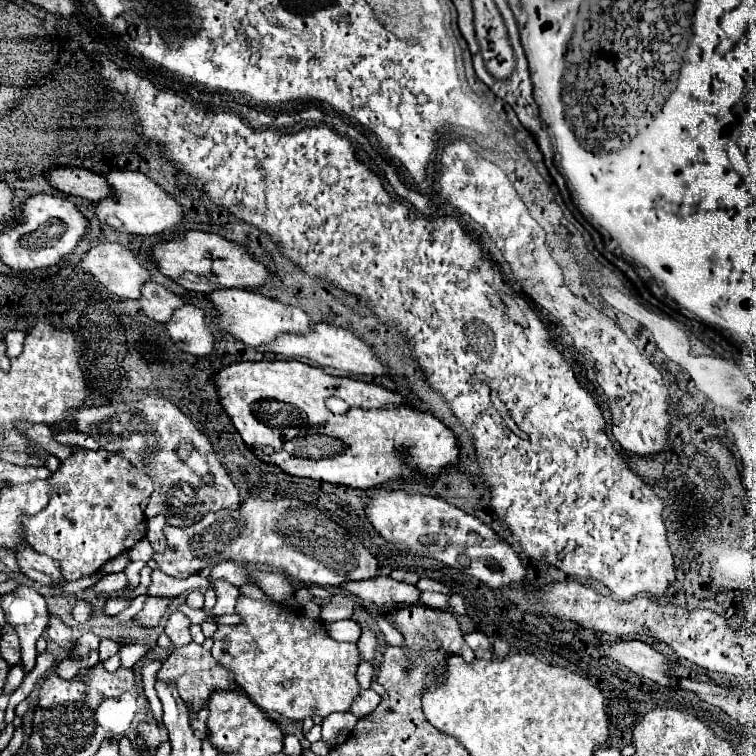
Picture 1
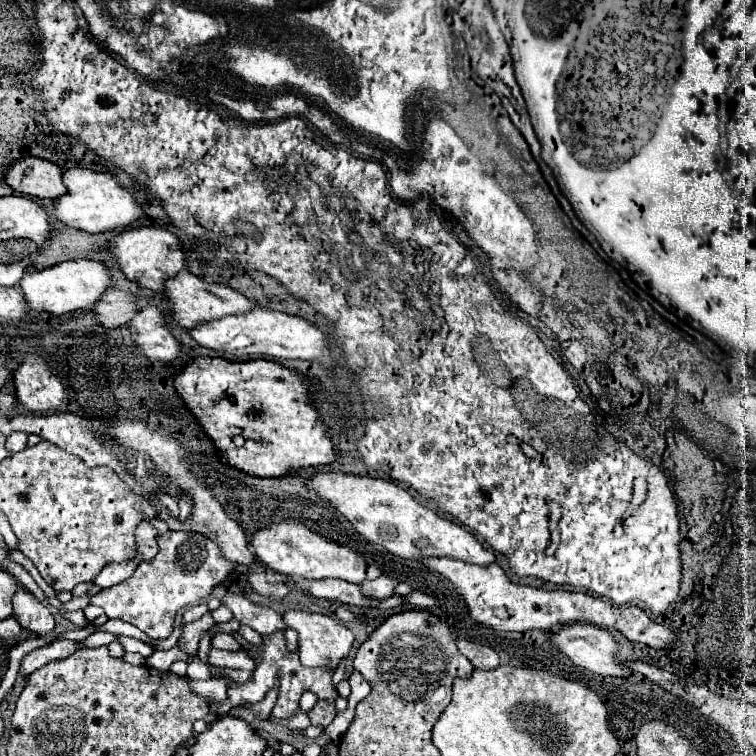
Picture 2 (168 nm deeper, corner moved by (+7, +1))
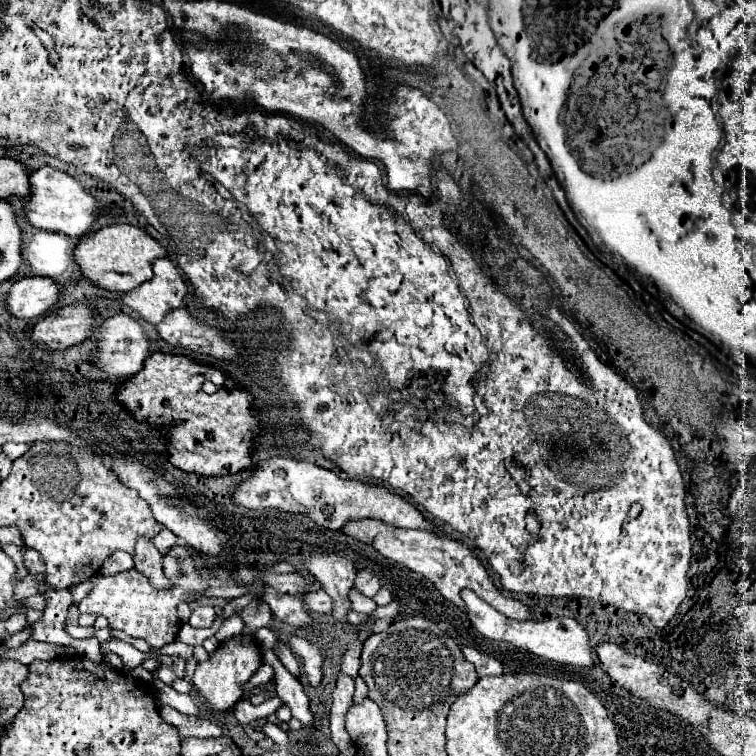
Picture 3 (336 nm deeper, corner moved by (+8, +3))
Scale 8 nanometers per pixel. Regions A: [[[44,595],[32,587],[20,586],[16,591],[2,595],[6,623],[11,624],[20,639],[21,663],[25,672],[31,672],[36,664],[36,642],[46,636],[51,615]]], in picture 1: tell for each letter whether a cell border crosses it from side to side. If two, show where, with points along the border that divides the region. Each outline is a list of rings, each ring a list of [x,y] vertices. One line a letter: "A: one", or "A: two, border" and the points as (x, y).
A: one

